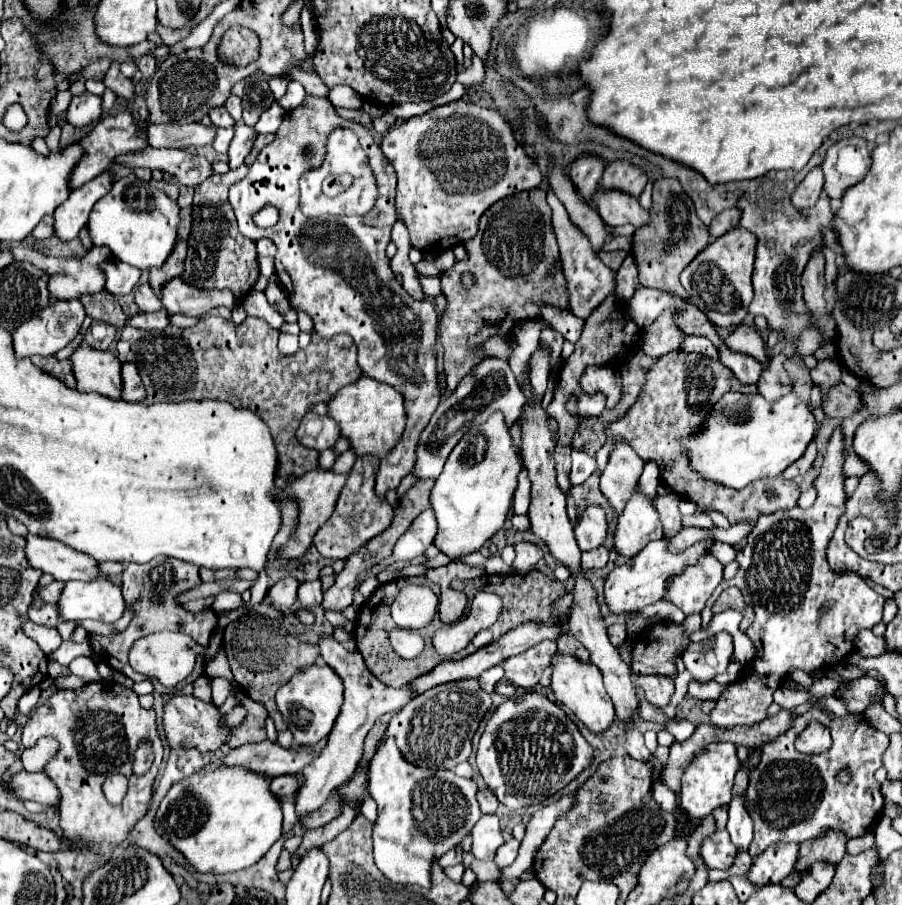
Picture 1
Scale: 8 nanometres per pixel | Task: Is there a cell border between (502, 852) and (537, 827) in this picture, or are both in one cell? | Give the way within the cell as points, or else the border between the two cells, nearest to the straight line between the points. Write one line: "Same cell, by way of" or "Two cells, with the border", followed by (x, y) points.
Two cells, with the border (500, 870), (510, 867), (515, 862), (515, 859), (518, 855), (520, 842)

